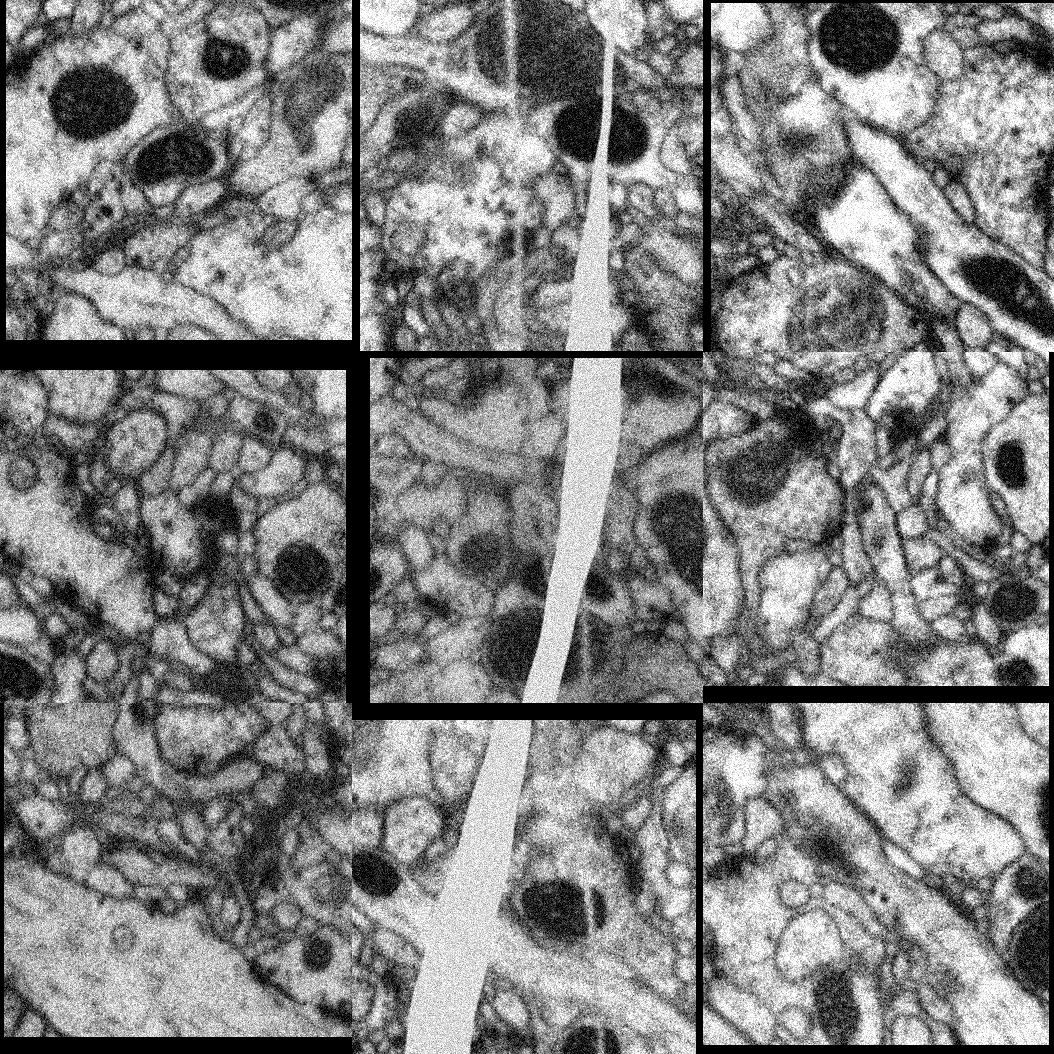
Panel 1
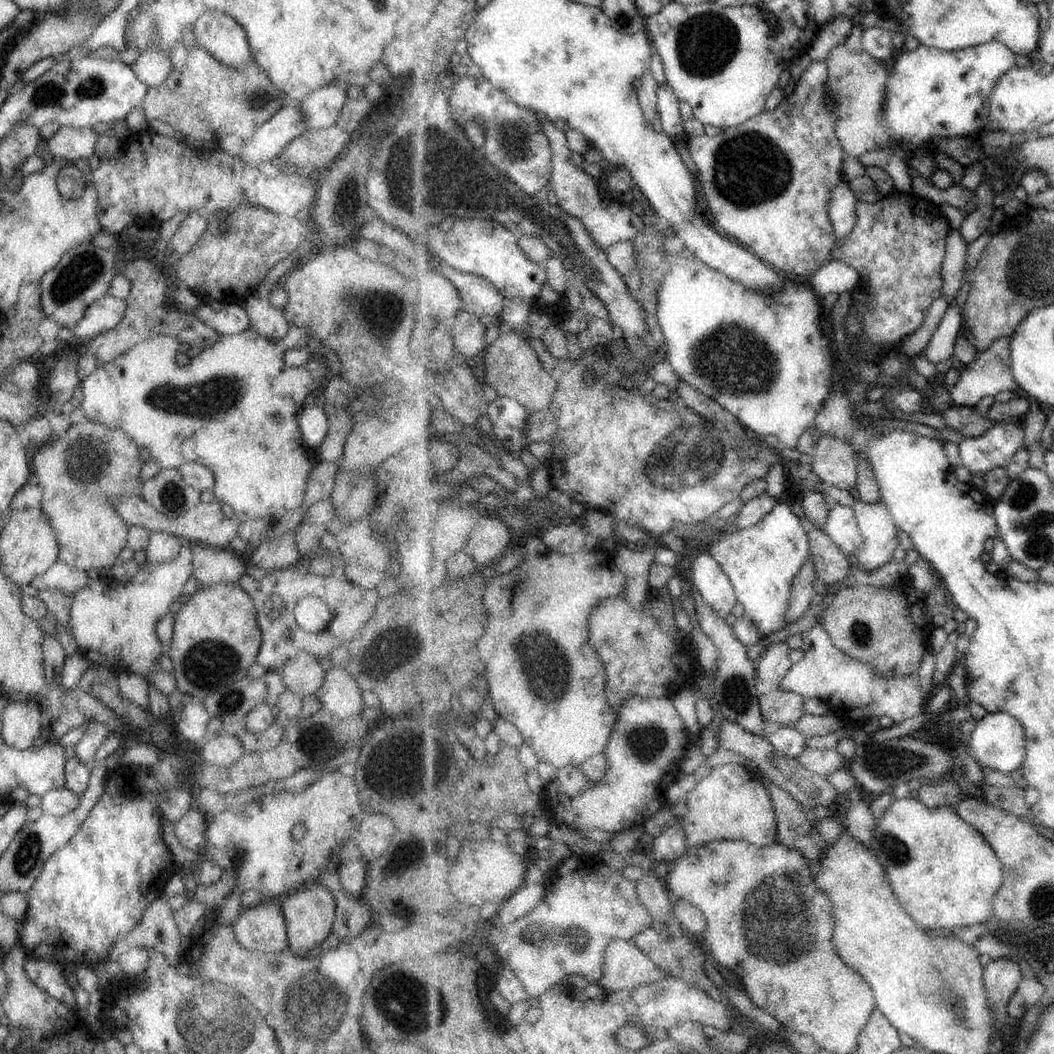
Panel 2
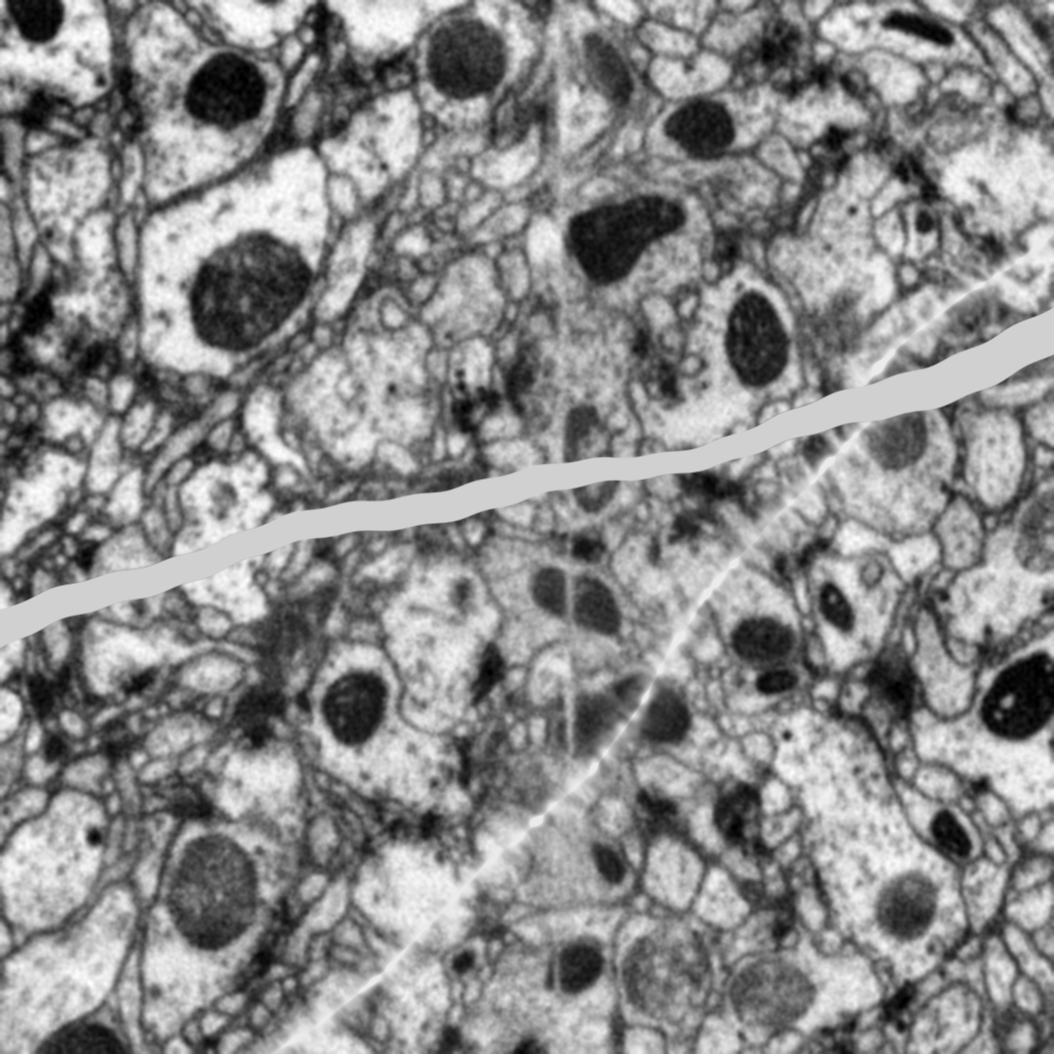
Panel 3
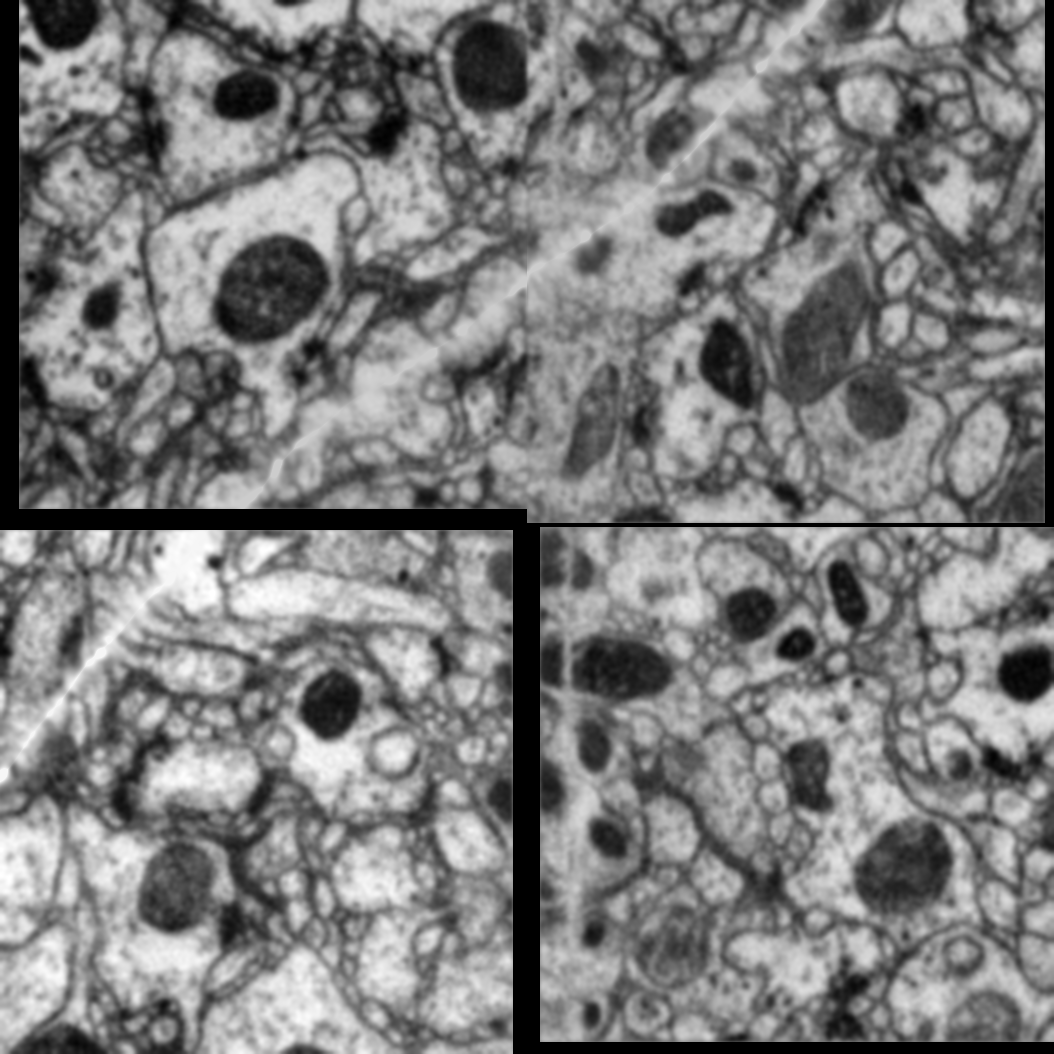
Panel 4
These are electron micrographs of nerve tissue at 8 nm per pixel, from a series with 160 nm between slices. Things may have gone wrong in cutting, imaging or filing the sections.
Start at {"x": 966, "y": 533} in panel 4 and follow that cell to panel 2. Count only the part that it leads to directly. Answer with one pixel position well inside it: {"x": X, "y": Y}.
{"x": 26, "y": 546}

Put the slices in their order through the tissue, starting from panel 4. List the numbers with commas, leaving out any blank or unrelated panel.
4, 3, 2, 1

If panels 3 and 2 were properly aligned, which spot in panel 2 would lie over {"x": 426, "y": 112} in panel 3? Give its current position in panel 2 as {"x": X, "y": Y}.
{"x": 551, "y": 188}

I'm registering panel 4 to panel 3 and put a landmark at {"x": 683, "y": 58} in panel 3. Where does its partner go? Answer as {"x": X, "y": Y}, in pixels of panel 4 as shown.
{"x": 678, "y": 73}

